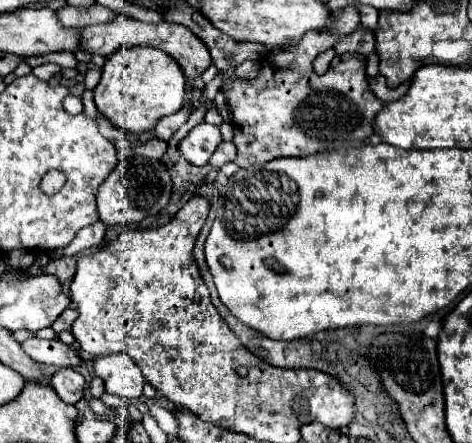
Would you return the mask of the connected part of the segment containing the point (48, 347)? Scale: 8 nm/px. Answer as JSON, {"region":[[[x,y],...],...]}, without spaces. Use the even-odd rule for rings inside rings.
{"region":[[[30,338],[24,342],[24,352],[40,362],[40,364],[52,364],[52,366],[70,366],[76,368],[82,364],[82,356],[66,346],[60,340],[40,340],[40,338]]]}

